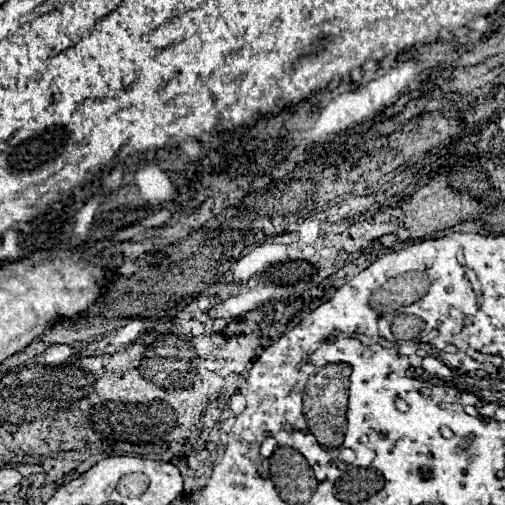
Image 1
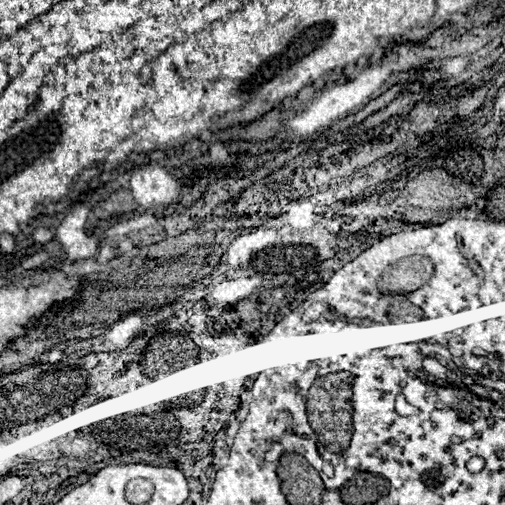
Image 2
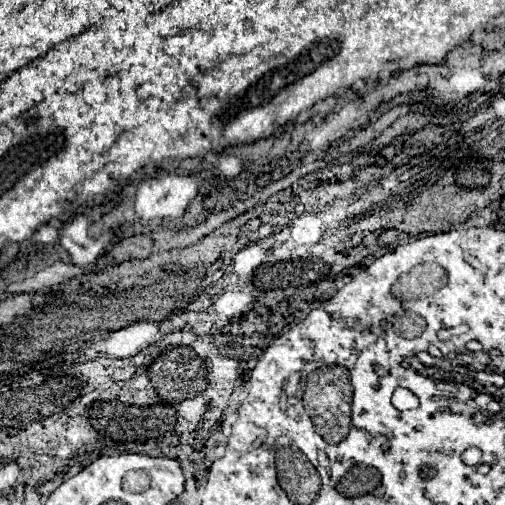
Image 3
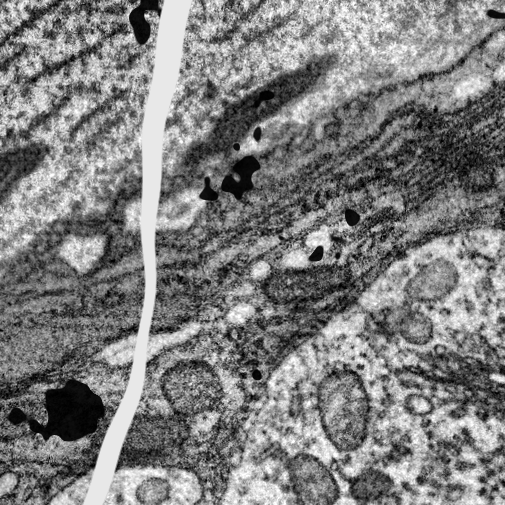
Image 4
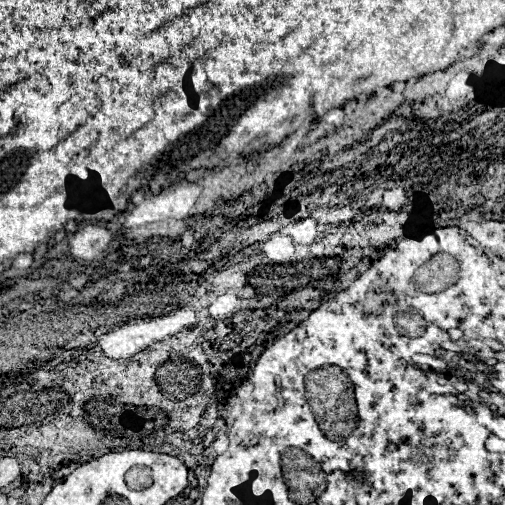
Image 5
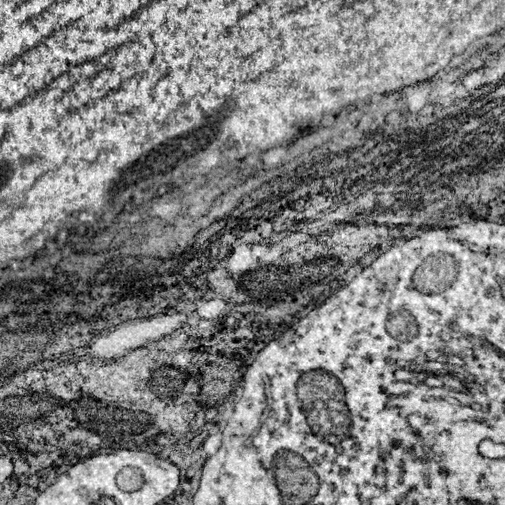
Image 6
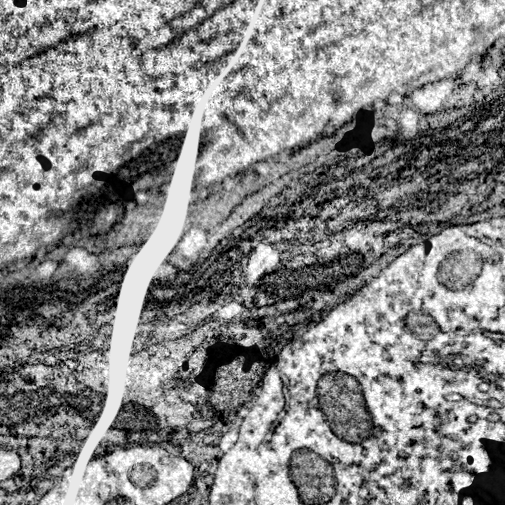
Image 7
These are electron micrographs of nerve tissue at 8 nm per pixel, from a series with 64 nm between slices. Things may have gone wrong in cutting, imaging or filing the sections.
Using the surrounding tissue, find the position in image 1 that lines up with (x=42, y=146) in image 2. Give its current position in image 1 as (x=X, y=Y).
(x=50, y=151)

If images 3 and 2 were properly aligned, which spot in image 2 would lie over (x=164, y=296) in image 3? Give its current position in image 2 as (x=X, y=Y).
(x=159, y=287)

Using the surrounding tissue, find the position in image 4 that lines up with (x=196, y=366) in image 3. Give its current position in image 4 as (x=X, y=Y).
(x=209, y=376)

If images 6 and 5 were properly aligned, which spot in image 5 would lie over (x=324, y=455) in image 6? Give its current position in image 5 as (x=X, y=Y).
(x=334, y=451)

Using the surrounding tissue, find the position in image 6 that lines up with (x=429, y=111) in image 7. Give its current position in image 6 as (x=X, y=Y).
(x=413, y=112)

